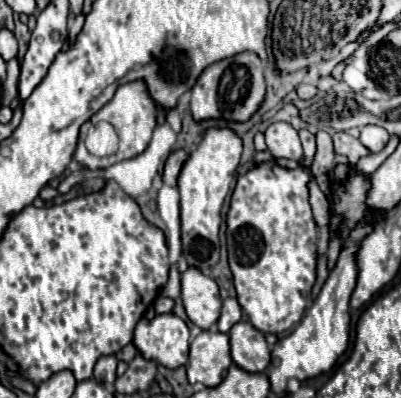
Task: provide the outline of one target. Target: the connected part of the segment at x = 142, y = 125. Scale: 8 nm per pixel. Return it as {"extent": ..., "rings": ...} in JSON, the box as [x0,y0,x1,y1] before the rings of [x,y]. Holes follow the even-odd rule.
{"extent":[74,81,156,171],"rings":[[[134,81],[134,83],[126,83],[122,87],[118,87],[118,91],[114,93],[114,97],[110,99],[110,103],[106,103],[98,113],[92,115],[92,119],[88,121],[88,125],[82,127],[80,131],[80,139],[78,139],[78,147],[76,147],[76,153],[74,153],[74,159],[78,161],[78,165],[82,169],[88,169],[88,171],[100,171],[100,169],[106,169],[114,163],[120,163],[120,161],[126,161],[126,159],[132,159],[136,155],[140,155],[148,143],[150,143],[150,137],[152,137],[152,131],[156,127],[156,107],[154,107],[154,101],[150,99],[146,87],[142,81]],[[96,121],[108,121],[114,125],[118,137],[120,137],[120,143],[118,143],[118,151],[110,157],[94,157],[86,151],[84,147],[84,137],[86,137],[86,129],[90,123],[96,123]]]}

